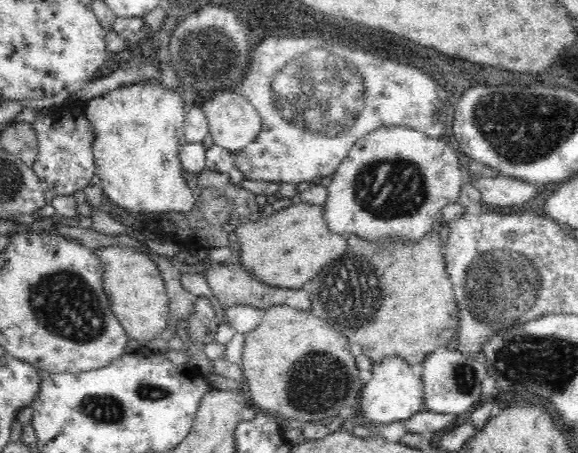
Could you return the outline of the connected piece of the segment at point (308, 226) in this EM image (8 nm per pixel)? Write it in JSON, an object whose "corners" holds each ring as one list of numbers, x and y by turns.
{"corners":[[308,203,290,204,266,218,239,224,235,234,240,245,240,264,262,283,272,287,300,289,326,263,346,251,347,238,332,233,325,221,325,206]]}

